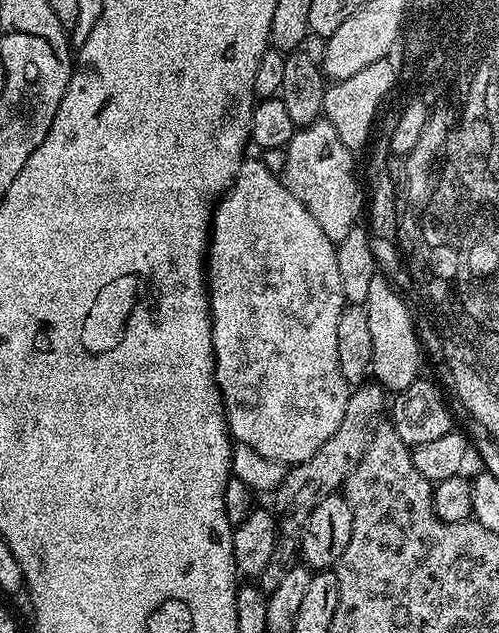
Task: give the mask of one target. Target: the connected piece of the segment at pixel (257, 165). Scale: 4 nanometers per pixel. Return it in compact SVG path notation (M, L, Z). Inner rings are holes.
M251 158L244 159L243 165L239 168L239 172L235 175L235 179L231 182L231 187L223 193L221 199L214 205L213 215L211 218L211 230L209 233L209 255L205 265L207 274L207 290L211 302L211 333L213 334L213 354L215 355L215 381L219 387L219 393L223 399L223 412L227 415L227 431L232 441L238 442L242 447L257 450L257 454L261 454L261 458L269 458L273 462L284 466L292 466L305 463L309 457L317 454L328 442L338 427L341 426L342 418L345 416L346 404L350 400L352 389L345 382L345 378L341 374L341 362L337 362L337 322L341 322L341 314L345 307L343 299L343 291L341 290L341 270L337 270L337 254L335 249L336 241L325 238L325 234L321 230L321 226L317 226L317 222L313 218L313 214L309 214L309 210L305 210L305 206L301 206L301 202L297 202L297 198L293 198L293 194L289 194L289 190L283 185L282 179L276 173L270 172L263 164L262 159ZM239 270L241 274L241 286L237 286L237 274L233 276L233 272ZM221 294L223 296L237 296L243 294L245 298L251 298L249 302L249 314L255 312L255 340L233 340L233 338L225 338L221 336Z

